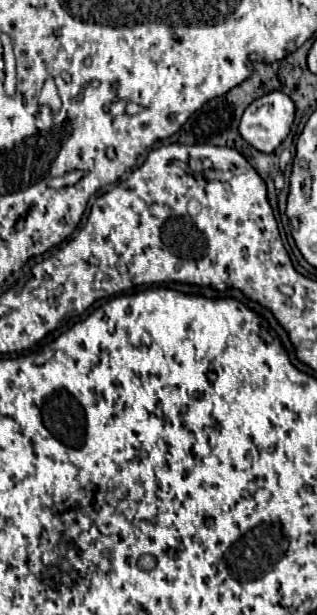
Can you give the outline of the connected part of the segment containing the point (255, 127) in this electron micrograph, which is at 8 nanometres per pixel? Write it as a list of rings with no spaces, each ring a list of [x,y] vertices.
[[[270,92],[251,102],[241,118],[239,132],[257,150],[273,152],[287,138],[293,120],[293,100],[283,92]]]

